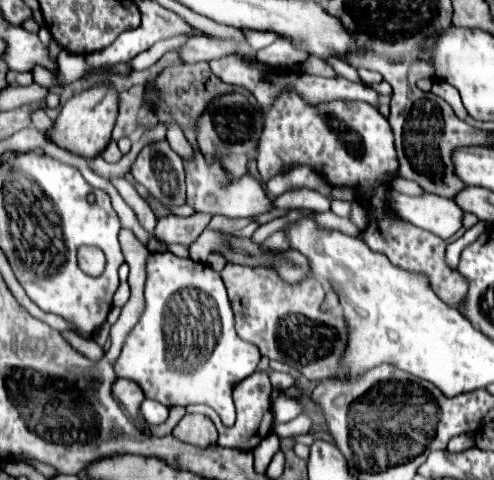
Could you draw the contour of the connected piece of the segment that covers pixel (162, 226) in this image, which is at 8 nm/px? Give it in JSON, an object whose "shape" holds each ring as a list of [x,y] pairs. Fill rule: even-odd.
{"shape":[[[194,214],[190,218],[180,218],[180,216],[166,216],[160,218],[156,228],[154,228],[154,236],[156,240],[164,242],[164,244],[182,244],[182,246],[190,246],[198,234],[202,234],[202,230],[206,228],[208,220],[212,216],[210,214]]]}

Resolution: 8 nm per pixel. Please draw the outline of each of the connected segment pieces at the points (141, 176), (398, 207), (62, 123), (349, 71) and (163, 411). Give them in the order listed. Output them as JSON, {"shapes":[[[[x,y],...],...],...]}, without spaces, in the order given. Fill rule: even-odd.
{"shapes":[[[[166,140],[142,148],[132,166],[132,176],[160,204],[164,206],[186,204],[182,158],[170,148]]],[[[392,190],[390,206],[398,216],[410,220],[414,226],[424,228],[444,240],[462,228],[464,212],[456,206],[454,200],[446,200],[434,194],[412,198]]],[[[102,84],[98,88],[80,92],[80,94],[72,96],[66,104],[62,104],[58,118],[52,124],[52,130],[48,130],[44,136],[50,142],[54,142],[56,146],[60,146],[72,154],[78,154],[84,158],[94,158],[110,142],[116,116],[118,116],[118,96],[108,84]]],[[[328,60],[332,66],[334,66],[334,70],[340,74],[340,76],[344,76],[344,78],[350,78],[350,81],[355,83],[361,83],[360,76],[358,76],[358,72],[356,72],[356,68],[352,68],[352,66],[348,66],[348,64],[344,64],[344,62],[340,62],[340,60]]],[[[144,400],[140,412],[148,424],[162,424],[168,418],[168,408],[164,404],[158,404],[156,400]]]]}

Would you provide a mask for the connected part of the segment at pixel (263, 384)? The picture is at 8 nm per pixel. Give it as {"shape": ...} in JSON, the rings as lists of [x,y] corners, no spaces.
{"shape":[[[256,372],[256,374],[248,376],[246,380],[242,380],[234,388],[234,404],[236,404],[238,418],[236,418],[236,424],[232,428],[226,428],[210,406],[188,406],[186,410],[192,412],[192,414],[204,414],[214,422],[214,426],[218,428],[218,446],[236,448],[236,450],[242,450],[242,452],[252,452],[272,430],[274,416],[272,416],[272,400],[270,400],[270,396],[272,396],[272,384],[270,384],[268,376],[264,372]]]}

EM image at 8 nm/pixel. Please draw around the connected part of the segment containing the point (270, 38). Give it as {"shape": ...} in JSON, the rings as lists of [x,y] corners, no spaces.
{"shape":[[[244,30],[244,32],[246,32],[246,36],[248,36],[248,44],[250,44],[250,48],[252,48],[254,52],[260,50],[260,48],[270,46],[270,44],[276,40],[276,36],[270,34],[270,32],[254,32],[254,30]]]}

